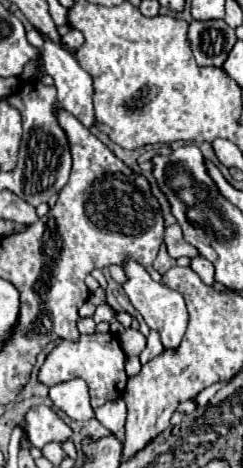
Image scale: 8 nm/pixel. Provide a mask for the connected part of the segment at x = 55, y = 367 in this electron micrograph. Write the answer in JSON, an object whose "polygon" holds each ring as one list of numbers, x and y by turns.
{"polygon":[[94,332,90,336,80,336,78,342,60,340,58,346,46,356,46,362,40,368,38,380,46,386,56,386,56,384,68,382,72,378,82,378,88,384,92,408,100,408,102,404,122,396,122,392,126,388,126,380,128,380,128,376,124,372,124,362,126,362,126,356,120,348,118,338,114,342,114,334]]}

